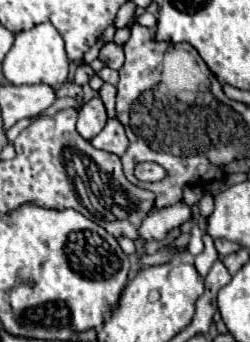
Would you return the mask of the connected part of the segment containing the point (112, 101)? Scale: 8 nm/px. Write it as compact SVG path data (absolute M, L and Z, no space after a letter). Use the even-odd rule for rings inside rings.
M104 83L98 91L99 97L105 105L108 119L116 117L116 93L116 87L108 83Z

